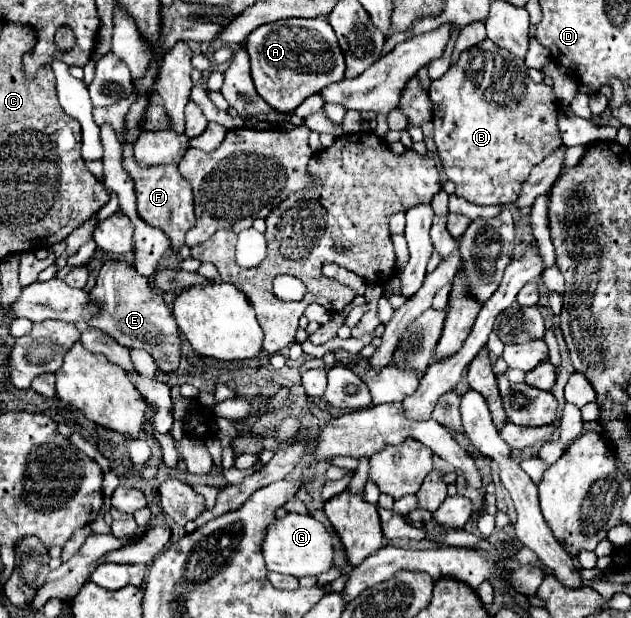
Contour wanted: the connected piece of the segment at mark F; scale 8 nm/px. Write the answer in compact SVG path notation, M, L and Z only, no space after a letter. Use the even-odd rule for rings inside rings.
M139 96L139 100L131 106L131 112L127 114L127 132L121 138L121 142L123 142L123 166L127 168L127 172L131 172L131 178L135 182L139 216L143 220L147 220L147 224L163 230L171 240L171 248L175 252L179 252L179 248L185 242L187 230L195 226L193 192L191 192L191 186L187 184L187 180L183 180L181 172L177 170L175 164L155 166L155 168L141 168L135 164L135 160L131 156L131 140L135 140L135 136L139 136L141 122L143 122L143 96Z

